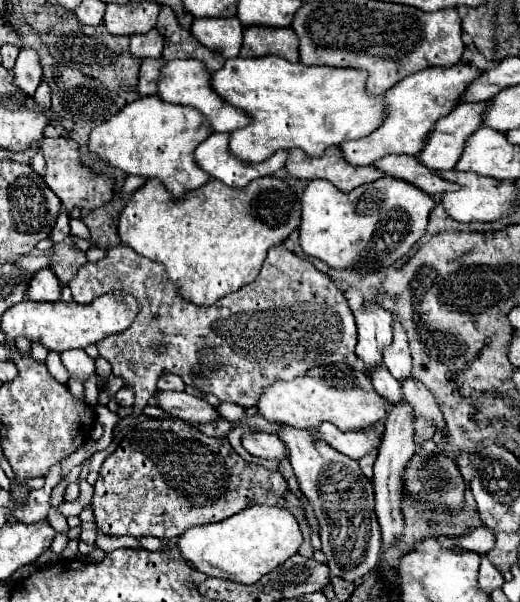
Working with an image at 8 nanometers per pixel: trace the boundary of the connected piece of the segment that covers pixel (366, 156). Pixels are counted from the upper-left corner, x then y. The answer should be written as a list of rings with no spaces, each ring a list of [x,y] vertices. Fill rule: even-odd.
[[[453,65],[451,69],[423,69],[415,75],[405,77],[393,89],[387,89],[383,93],[385,99],[385,119],[379,129],[375,129],[371,135],[355,141],[345,141],[339,145],[343,159],[353,165],[371,165],[373,161],[385,157],[385,155],[419,155],[419,151],[425,147],[427,137],[435,125],[435,121],[443,115],[447,115],[457,103],[459,95],[465,91],[465,87],[481,73],[477,67],[471,65]]]

